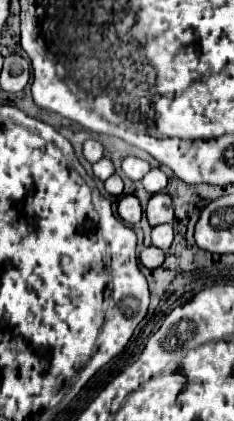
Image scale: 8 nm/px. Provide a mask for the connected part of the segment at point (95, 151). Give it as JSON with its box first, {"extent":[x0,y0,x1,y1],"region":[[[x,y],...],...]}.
{"extent":[84,140,104,162],"region":[[[88,140],[86,144],[84,144],[84,158],[88,160],[88,162],[98,162],[104,154],[104,146],[98,142],[98,140]]]}

